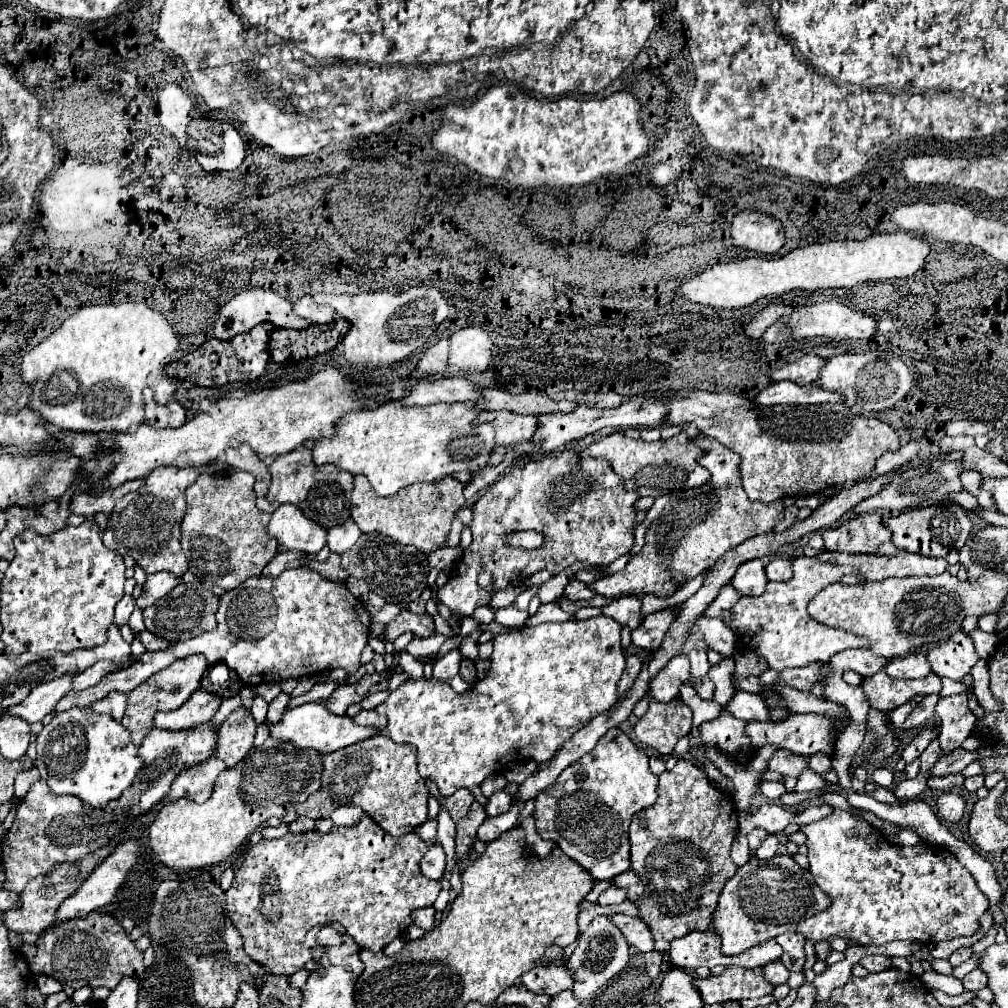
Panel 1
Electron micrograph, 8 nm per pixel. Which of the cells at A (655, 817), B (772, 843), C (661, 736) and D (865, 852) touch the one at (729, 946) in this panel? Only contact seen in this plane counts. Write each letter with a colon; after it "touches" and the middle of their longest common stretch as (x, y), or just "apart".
A: touches (719, 896)
B: touches (764, 859)
C: apart
D: touches (823, 891)

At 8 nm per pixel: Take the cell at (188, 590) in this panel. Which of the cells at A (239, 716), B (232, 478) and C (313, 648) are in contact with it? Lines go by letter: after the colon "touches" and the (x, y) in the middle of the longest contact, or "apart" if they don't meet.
A: apart
B: touches (201, 579)
C: touches (203, 632)

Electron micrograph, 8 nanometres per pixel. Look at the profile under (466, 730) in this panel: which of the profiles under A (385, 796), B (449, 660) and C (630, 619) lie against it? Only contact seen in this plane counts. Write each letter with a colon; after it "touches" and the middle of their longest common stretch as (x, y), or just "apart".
A: touches (415, 749)
B: touches (438, 680)
C: touches (611, 618)

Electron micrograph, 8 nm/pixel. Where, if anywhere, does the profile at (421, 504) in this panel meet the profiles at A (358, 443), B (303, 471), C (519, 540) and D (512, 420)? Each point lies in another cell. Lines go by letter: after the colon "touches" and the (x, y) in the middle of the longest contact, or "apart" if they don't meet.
A: touches (391, 494)
B: touches (350, 496)
C: apart
D: apart

